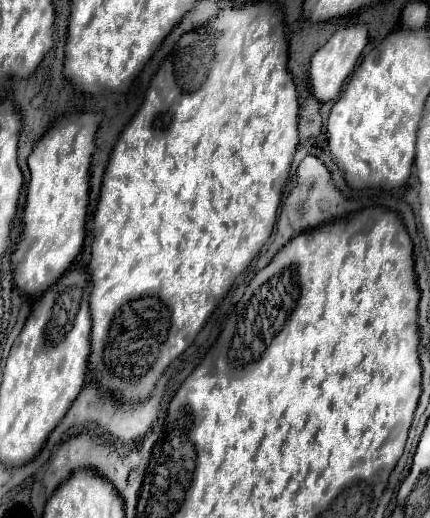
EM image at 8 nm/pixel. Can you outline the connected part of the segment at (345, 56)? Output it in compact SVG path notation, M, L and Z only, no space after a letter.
M354 23L354 25L338 29L326 41L326 45L314 53L312 63L310 63L310 81L312 81L312 89L318 101L330 101L340 93L346 77L354 71L356 61L362 55L366 43L368 43L368 27L364 23Z

